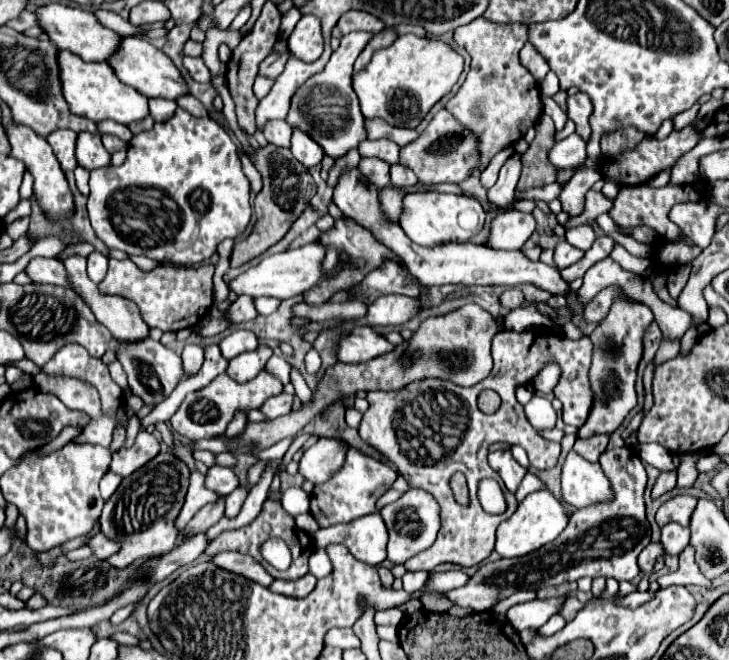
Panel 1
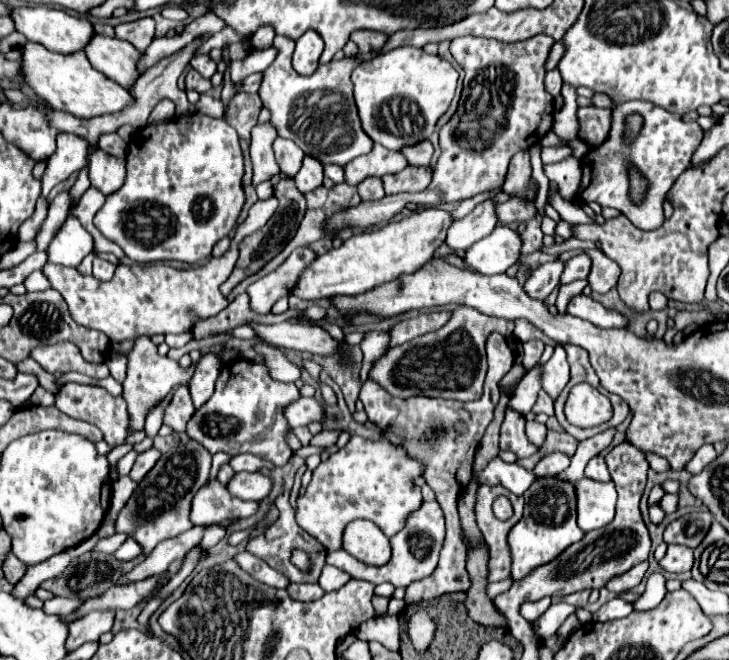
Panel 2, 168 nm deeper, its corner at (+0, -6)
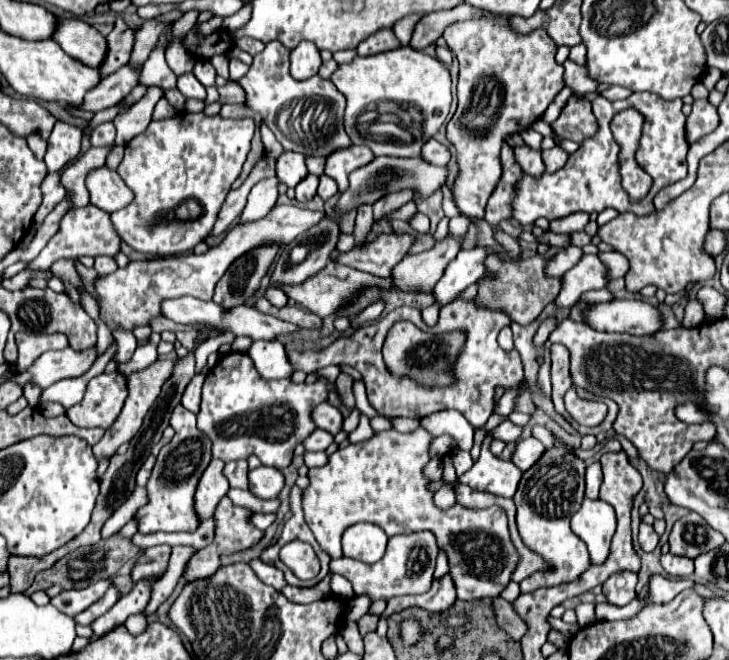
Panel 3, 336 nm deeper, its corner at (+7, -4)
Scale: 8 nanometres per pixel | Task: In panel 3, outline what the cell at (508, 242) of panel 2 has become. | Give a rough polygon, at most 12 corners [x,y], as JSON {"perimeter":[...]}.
{"perimeter":[[461,250],[433,288],[441,308],[455,302],[485,272],[493,250]]}

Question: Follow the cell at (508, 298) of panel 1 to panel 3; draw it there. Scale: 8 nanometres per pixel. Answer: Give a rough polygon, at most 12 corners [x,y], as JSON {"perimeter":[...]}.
{"perimeter":[[579,246],[559,250],[547,264],[547,276],[563,276],[583,256]]}

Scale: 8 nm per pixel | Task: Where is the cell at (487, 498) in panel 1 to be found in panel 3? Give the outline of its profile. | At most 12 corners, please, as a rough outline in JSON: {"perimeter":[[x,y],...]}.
{"perimeter":[[379,432],[309,472],[305,520],[341,558],[343,530],[429,530],[459,600],[511,582],[499,506],[433,504],[431,436]]}

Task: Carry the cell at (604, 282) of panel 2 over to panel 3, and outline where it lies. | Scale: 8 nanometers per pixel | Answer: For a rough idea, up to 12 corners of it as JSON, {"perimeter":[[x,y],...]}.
{"perimeter":[[601,252],[609,278],[621,278],[629,270],[629,260],[619,252]]}

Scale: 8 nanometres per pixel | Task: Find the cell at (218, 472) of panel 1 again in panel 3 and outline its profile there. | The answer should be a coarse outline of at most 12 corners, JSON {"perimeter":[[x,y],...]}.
{"perimeter":[[261,466],[249,472],[251,492],[277,498],[285,476],[277,468]]}

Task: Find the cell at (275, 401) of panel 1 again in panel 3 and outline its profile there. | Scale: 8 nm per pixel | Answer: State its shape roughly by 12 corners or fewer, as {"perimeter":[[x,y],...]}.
{"perimeter":[[323,402],[313,410],[319,428],[333,436],[341,432],[343,414]]}

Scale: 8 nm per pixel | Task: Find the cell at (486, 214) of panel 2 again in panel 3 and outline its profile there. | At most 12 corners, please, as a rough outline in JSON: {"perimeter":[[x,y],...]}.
{"perimeter":[[443,238],[405,256],[391,278],[401,292],[429,294],[461,250]]}

